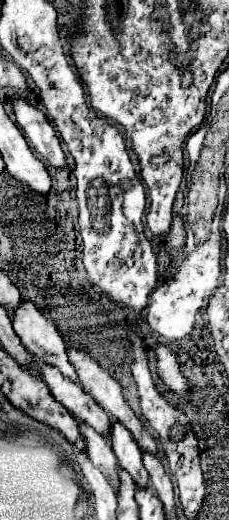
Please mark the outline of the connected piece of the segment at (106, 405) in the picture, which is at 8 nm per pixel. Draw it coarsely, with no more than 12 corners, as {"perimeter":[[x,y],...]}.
{"perimeter":[[68,347],[78,383],[118,419],[140,449],[154,437],[124,401],[120,383],[82,349]]}

